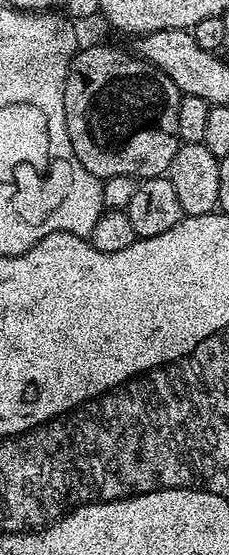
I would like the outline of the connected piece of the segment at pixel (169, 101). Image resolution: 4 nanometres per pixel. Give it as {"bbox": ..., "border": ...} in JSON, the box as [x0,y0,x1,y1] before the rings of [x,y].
{"bbox":[63,47,182,181],"border":[[[89,47],[86,51],[84,49],[78,50],[73,56],[73,62],[69,64],[69,75],[65,78],[65,96],[63,97],[67,133],[71,137],[71,149],[75,149],[75,157],[79,157],[79,161],[83,165],[83,169],[87,169],[87,173],[97,176],[102,181],[111,177],[131,177],[138,181],[144,181],[164,176],[169,170],[175,153],[182,145],[179,137],[179,101],[181,96],[181,90],[177,88],[175,81],[171,81],[171,77],[167,77],[167,73],[163,73],[153,63],[148,63],[136,53],[128,55],[127,52],[120,51],[117,47]]]}

